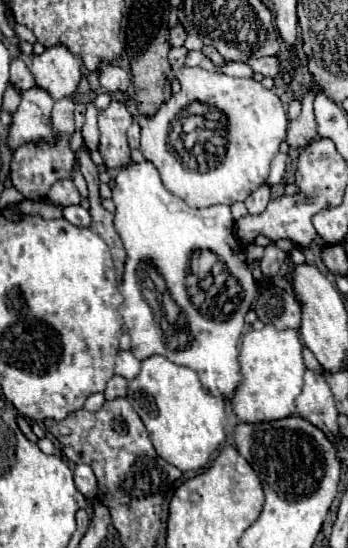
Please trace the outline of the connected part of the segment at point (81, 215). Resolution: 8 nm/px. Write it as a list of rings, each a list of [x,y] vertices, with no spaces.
[[[66,206],[66,208],[62,210],[62,216],[64,216],[70,224],[74,224],[74,226],[88,226],[88,224],[92,222],[90,212],[84,210],[82,206]]]

